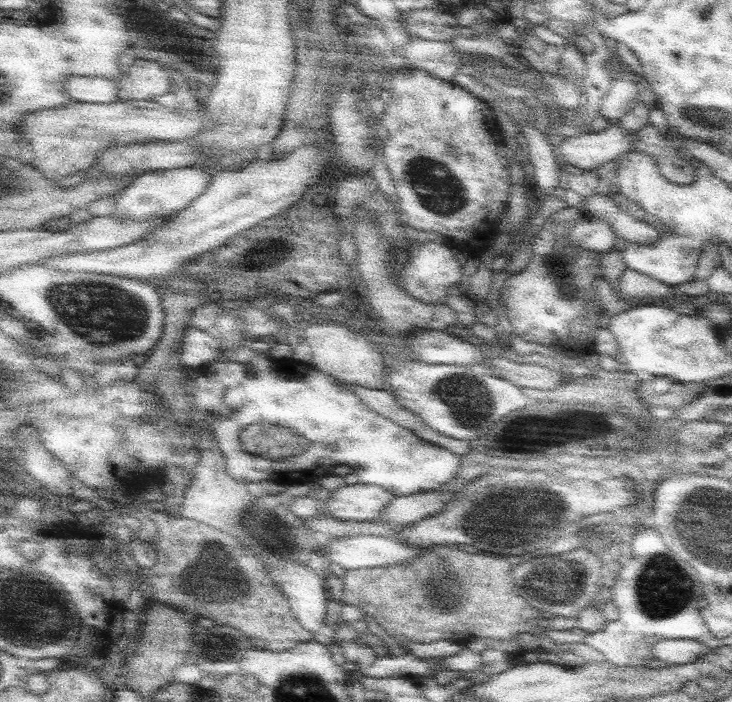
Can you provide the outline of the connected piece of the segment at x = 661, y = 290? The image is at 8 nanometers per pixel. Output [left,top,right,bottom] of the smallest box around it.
[618,267,677,298]

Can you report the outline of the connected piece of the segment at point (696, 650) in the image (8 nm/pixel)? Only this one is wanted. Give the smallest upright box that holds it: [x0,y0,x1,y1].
[652,639,711,665]

